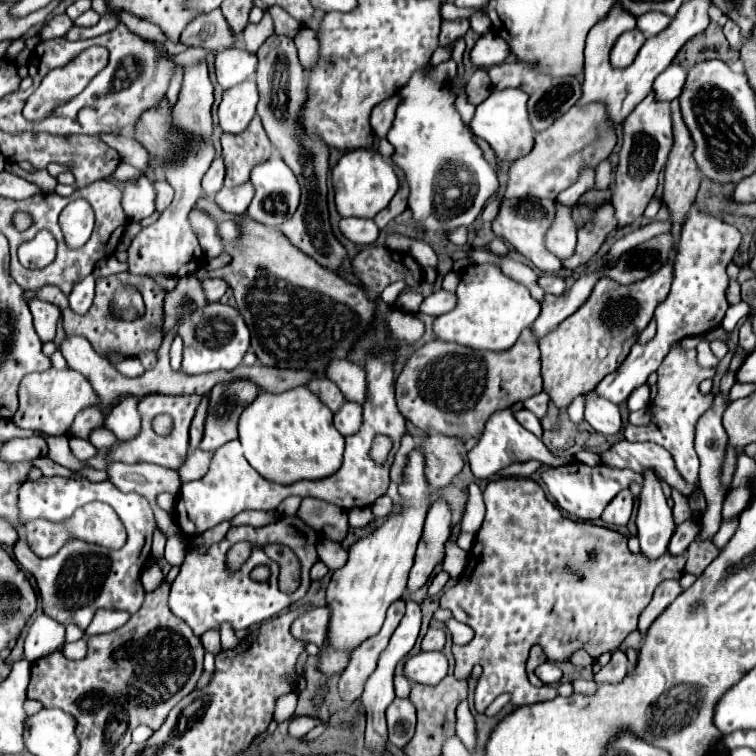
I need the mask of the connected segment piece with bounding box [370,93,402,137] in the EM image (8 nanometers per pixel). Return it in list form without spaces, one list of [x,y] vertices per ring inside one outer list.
[[[396,93],[394,97],[382,101],[376,109],[372,109],[370,123],[372,123],[372,129],[374,129],[374,133],[376,133],[378,137],[384,137],[384,135],[388,133],[394,117],[396,117],[396,109],[398,109],[400,101],[402,101],[402,97]]]

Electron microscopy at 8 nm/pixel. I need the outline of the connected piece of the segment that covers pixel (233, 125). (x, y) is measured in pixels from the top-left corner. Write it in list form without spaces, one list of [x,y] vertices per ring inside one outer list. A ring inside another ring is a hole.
[[[252,79],[244,81],[240,87],[224,91],[222,103],[218,107],[222,131],[232,135],[242,133],[254,119],[256,105],[258,105],[258,89]]]

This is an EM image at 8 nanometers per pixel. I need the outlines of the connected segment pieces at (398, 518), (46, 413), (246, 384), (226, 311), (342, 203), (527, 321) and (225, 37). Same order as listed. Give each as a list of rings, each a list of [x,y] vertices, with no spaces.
[[[416,445],[406,459],[402,473],[402,483],[398,485],[400,505],[388,519],[374,527],[372,533],[360,537],[348,549],[348,561],[344,567],[332,573],[330,585],[326,589],[328,607],[332,609],[328,651],[320,651],[320,669],[328,675],[344,671],[348,665],[348,655],[352,647],[358,647],[360,641],[372,637],[384,621],[386,609],[390,603],[404,595],[408,581],[408,571],[416,553],[416,543],[420,541],[420,531],[424,527],[426,513],[430,509],[430,485],[424,475],[424,453]]]
[[[46,369],[46,371],[36,371],[36,373],[28,373],[26,377],[22,377],[20,387],[18,387],[18,399],[20,399],[20,407],[18,411],[26,411],[28,421],[40,421],[40,429],[44,433],[50,435],[68,435],[74,417],[88,409],[88,407],[98,407],[102,413],[110,411],[118,399],[114,399],[112,405],[102,403],[102,399],[92,391],[92,385],[88,383],[88,379],[74,371],[74,369]]]
[[[248,379],[216,383],[208,391],[208,415],[200,449],[216,451],[226,441],[238,437],[238,419],[242,411],[258,397],[262,389]]]
[[[210,303],[208,307],[202,307],[200,311],[194,311],[184,323],[178,327],[180,337],[184,339],[184,361],[182,371],[186,375],[200,375],[210,371],[234,371],[240,363],[244,353],[250,347],[250,331],[242,319],[242,315],[222,303]]]
[[[352,149],[332,169],[334,201],[342,217],[374,217],[398,191],[394,167],[376,149]]]
[[[472,263],[462,269],[456,297],[456,307],[446,315],[436,317],[432,331],[442,341],[456,341],[458,345],[478,351],[508,351],[520,337],[522,329],[530,327],[540,315],[540,303],[530,291],[522,283],[504,275],[494,263]]]
[[[220,9],[198,15],[188,27],[184,29],[184,35],[180,37],[180,43],[186,47],[204,47],[212,51],[222,51],[226,47],[232,47],[236,37],[228,31],[228,23]]]

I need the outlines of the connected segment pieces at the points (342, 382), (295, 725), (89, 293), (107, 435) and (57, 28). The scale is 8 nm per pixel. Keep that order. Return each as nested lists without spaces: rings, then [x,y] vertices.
[[[340,361],[340,363],[332,363],[332,367],[328,367],[326,373],[340,387],[340,391],[344,393],[348,401],[354,401],[358,405],[366,403],[368,383],[366,383],[366,373],[362,367],[350,361]]]
[[[298,716],[291,720],[288,728],[290,735],[293,737],[302,737],[315,728],[310,725],[310,721],[306,717],[314,716]]]
[[[88,275],[88,277],[84,277],[80,283],[74,285],[74,289],[72,289],[72,293],[70,293],[70,307],[72,307],[76,313],[84,313],[84,311],[88,311],[88,307],[92,305],[94,281],[96,281],[96,277],[94,277],[94,275]]]
[[[100,427],[100,429],[96,429],[96,431],[92,431],[89,436],[89,441],[98,449],[98,451],[102,451],[102,449],[106,449],[106,447],[110,447],[112,443],[114,443],[114,439],[112,439],[112,433],[110,431],[106,431],[104,427]]]
[[[62,13],[62,15],[56,15],[54,19],[50,19],[50,21],[40,29],[38,35],[40,35],[40,39],[64,37],[72,25],[74,25],[74,23],[68,19],[68,15]]]

